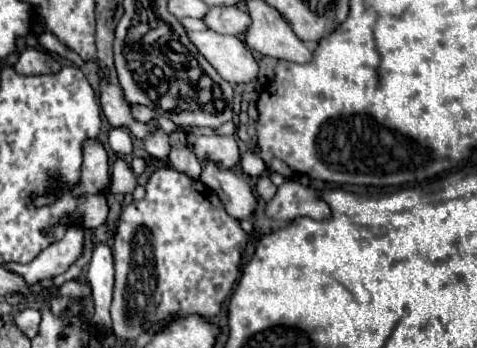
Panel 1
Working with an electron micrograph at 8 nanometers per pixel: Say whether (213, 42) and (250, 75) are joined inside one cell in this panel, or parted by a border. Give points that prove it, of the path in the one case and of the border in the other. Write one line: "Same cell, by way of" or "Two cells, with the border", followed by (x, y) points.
Same cell, by way of (230, 58)

